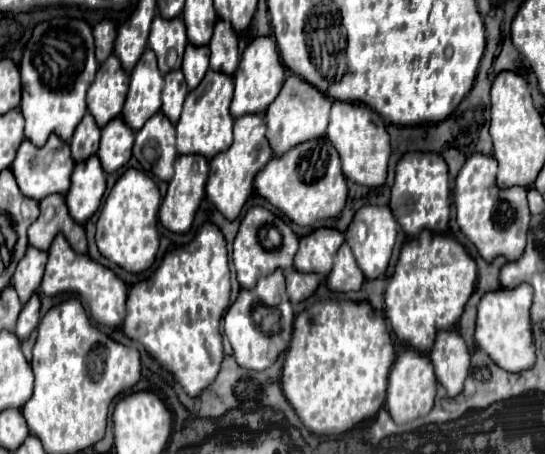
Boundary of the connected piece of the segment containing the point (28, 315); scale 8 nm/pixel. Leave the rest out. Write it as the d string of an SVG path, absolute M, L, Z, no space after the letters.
M32 295L30 301L22 307L20 311L20 317L18 317L18 323L16 323L16 335L20 341L26 341L30 337L30 333L36 329L40 321L40 297L38 295Z

